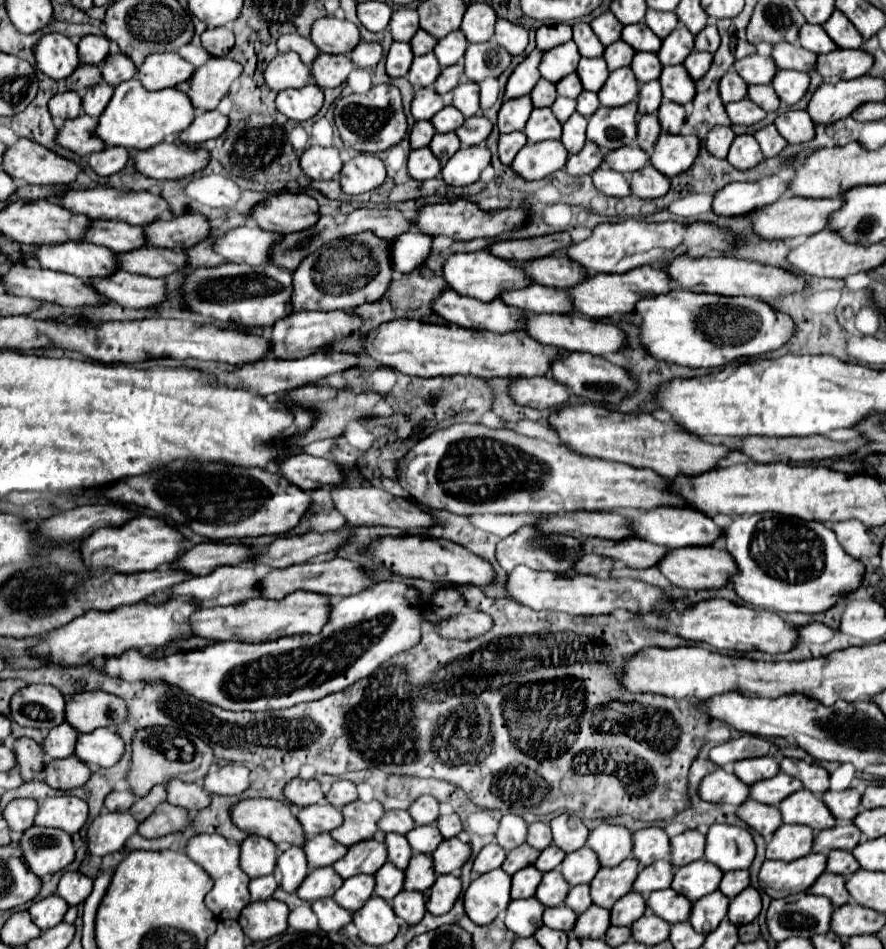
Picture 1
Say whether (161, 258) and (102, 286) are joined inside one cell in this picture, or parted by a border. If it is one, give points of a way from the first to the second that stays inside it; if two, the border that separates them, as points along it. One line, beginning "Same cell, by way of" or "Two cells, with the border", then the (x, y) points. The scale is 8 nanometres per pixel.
Two cells, with the border (118, 270), (134, 273), (137, 275), (146, 275), (147, 277), (163, 278)

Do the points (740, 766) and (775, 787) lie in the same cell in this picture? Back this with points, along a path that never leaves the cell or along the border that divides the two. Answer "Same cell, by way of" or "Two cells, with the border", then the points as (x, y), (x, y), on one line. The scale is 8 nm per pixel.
Two cells, with the border (749, 785), (752, 785), (757, 781), (762, 781), (763, 779), (770, 779), (771, 777), (774, 777), (778, 772), (780, 772)

